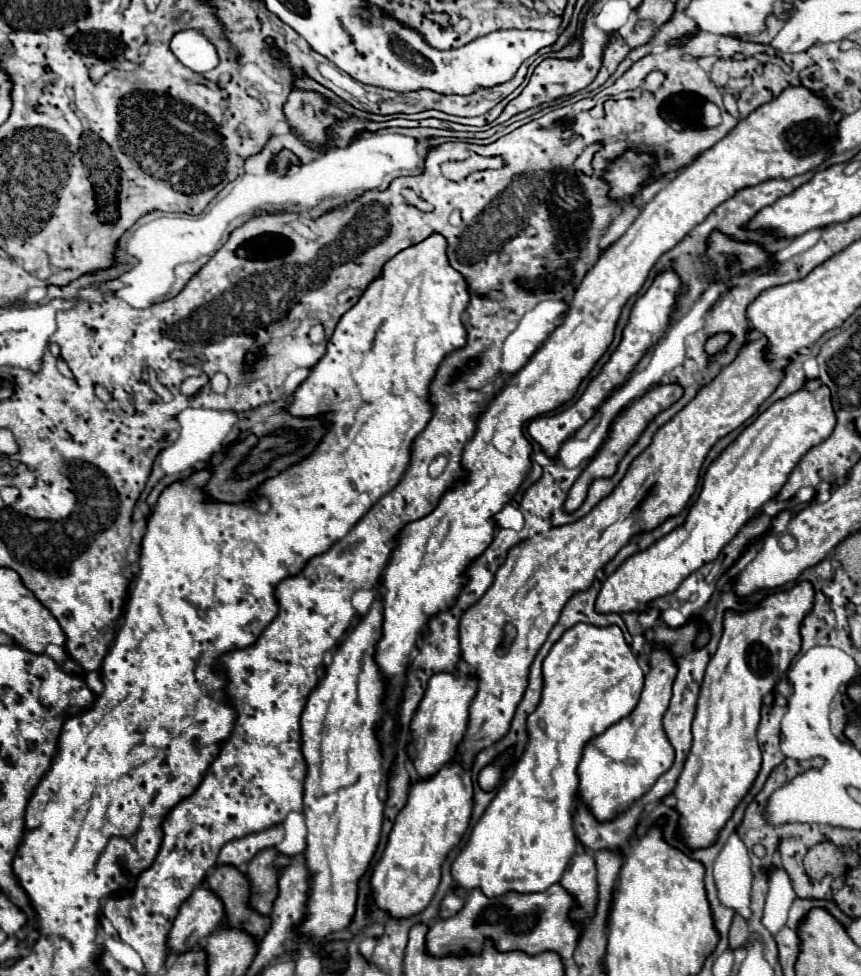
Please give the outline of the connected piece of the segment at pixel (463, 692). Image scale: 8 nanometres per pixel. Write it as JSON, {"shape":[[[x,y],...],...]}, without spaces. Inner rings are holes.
{"shape":[[[439,672],[429,678],[423,700],[417,706],[417,712],[411,720],[411,738],[417,750],[413,766],[417,770],[417,780],[427,780],[437,774],[453,756],[463,740],[463,734],[469,724],[469,706],[477,692],[475,676],[459,676],[457,672]]]}

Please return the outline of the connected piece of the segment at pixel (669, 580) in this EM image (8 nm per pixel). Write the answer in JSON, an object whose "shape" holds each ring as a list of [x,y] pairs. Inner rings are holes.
{"shape":[[[819,386],[815,392],[803,388],[775,402],[709,466],[699,498],[691,506],[685,524],[651,544],[647,550],[627,558],[603,582],[595,600],[595,610],[599,610],[599,614],[635,612],[639,604],[675,592],[689,574],[699,570],[703,564],[713,562],[723,546],[735,538],[741,526],[757,516],[765,502],[779,494],[801,456],[809,448],[827,440],[833,428],[835,414],[827,386]]]}

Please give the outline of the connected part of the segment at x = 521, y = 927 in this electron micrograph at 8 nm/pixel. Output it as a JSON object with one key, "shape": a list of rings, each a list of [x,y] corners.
{"shape":[[[555,884],[555,886],[551,886],[539,894],[509,892],[509,894],[499,896],[499,898],[487,898],[481,894],[481,890],[473,890],[459,914],[445,918],[445,920],[437,920],[437,922],[433,922],[433,926],[429,926],[427,938],[425,938],[425,950],[433,958],[481,954],[483,946],[487,942],[491,942],[491,946],[499,952],[519,950],[519,952],[525,952],[529,956],[535,956],[541,952],[557,952],[561,956],[561,960],[569,960],[573,956],[575,946],[577,946],[577,938],[581,934],[581,926],[577,926],[569,920],[569,912],[573,906],[575,906],[575,900],[567,894],[565,888],[561,888],[561,884]]]}

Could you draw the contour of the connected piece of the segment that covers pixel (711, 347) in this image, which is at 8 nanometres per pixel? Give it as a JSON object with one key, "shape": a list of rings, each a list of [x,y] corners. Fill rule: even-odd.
{"shape":[[[715,334],[715,336],[711,336],[709,340],[707,340],[707,344],[705,344],[705,350],[709,352],[709,354],[717,354],[717,352],[721,352],[721,350],[725,350],[725,344],[729,342],[729,334]]]}

